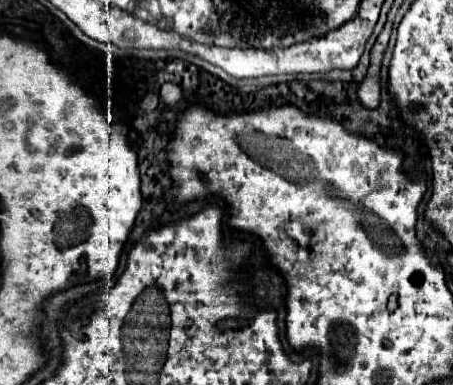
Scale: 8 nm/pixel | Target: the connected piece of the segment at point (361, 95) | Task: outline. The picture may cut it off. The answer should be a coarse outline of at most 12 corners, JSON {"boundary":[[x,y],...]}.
{"boundary":[[367,70],[357,88],[365,108],[377,108],[381,96],[379,70]]}

